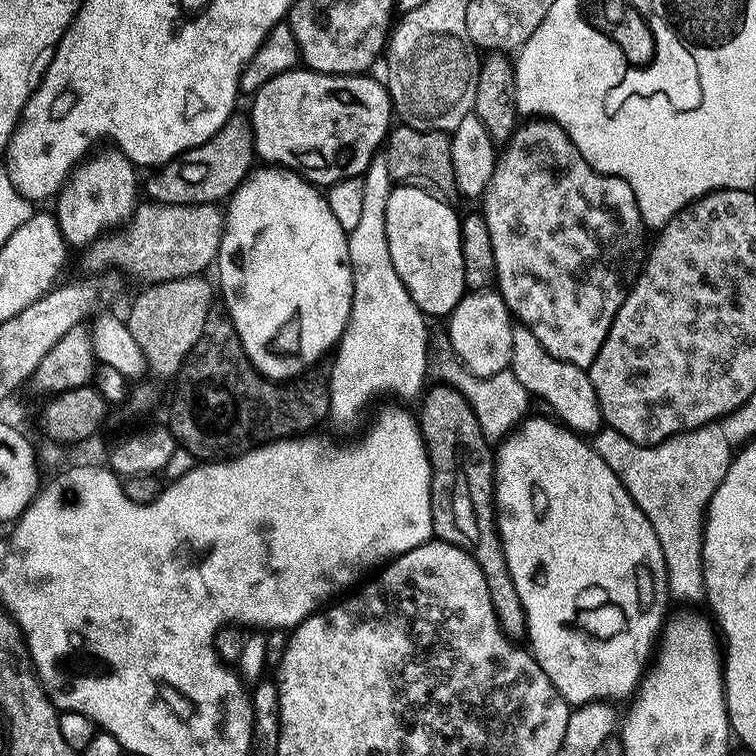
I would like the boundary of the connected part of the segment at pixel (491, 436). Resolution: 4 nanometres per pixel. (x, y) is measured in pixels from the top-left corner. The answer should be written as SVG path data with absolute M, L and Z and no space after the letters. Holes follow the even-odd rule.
M445 350L440 356L440 361L437 364L435 361L434 376L435 374L440 379L437 381L441 385L457 388L468 399L478 418L478 426L482 426L482 434L493 446L509 439L525 423L526 417L529 415L527 412L530 397L526 386L522 386L522 382L518 382L518 378L510 370L498 374L493 384L493 381L483 380L473 372L469 372L451 351ZM492 387L496 387L496 396L492 396Z

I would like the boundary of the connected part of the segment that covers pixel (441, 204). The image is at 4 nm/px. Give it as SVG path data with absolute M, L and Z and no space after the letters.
M396 186L390 194L386 209L386 233L389 238L390 253L399 278L409 291L410 298L428 318L433 316L451 317L452 311L464 301L468 292L466 282L466 262L462 258L462 220L444 200L431 196L424 186Z

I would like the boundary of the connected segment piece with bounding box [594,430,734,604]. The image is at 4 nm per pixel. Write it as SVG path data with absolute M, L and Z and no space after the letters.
M604 430L595 437L594 447L603 456L604 461L611 466L614 474L623 477L624 485L628 487L628 493L646 514L646 518L654 526L658 534L658 542L662 542L662 550L666 554L666 566L668 567L668 591L671 599L685 600L688 604L696 604L705 599L704 590L704 526L708 506L712 496L718 490L718 486L726 478L734 459L731 447L720 438L704 440L705 433L698 431L686 436L676 436L660 444L657 448L629 447L628 461L624 464L625 441L619 434L611 430Z

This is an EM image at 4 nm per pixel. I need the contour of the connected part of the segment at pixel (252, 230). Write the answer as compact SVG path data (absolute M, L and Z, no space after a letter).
M260 166L253 171L252 175L245 180L244 185L239 188L234 195L232 195L232 199L227 201L226 204L226 219L227 224L224 230L224 237L222 238L221 248L220 248L220 256L218 259L218 269L220 268L220 284L218 280L218 288L222 293L222 304L224 300L223 307L226 309L226 315L229 320L231 320L234 327L236 327L236 333L238 334L238 338L242 342L242 346L246 350L246 354L250 358L250 362L253 366L255 366L257 372L260 375L264 376L267 380L271 380L273 382L292 382L288 380L296 380L299 381L301 377L300 375L303 372L308 372L312 367L315 366L316 363L319 362L320 359L323 358L324 352L330 351L330 353L339 345L340 341L344 336L344 331L347 329L347 324L351 322L351 306L354 302L354 274L352 273L351 266L351 256L350 256L350 246L348 245L348 237L349 233L344 232L342 230L342 226L338 222L338 218L334 214L334 210L330 210L330 206L328 205L328 197L325 195L321 189L317 188L316 185L309 182L309 180L305 180L304 177L299 176L297 172L289 172L286 168L278 168L275 166Z

